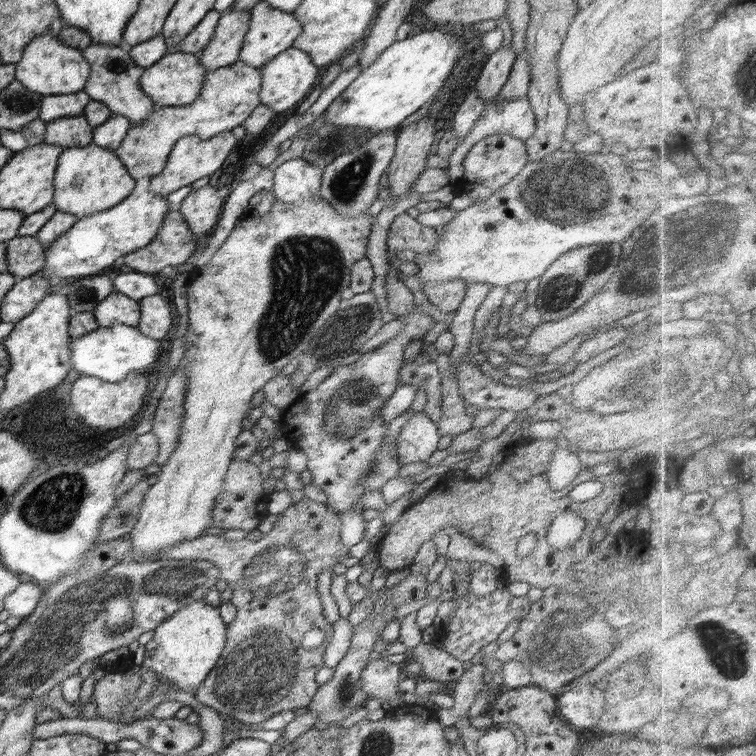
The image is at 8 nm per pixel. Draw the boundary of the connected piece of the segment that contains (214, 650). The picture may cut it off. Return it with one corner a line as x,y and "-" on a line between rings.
205,598
194,599
153,630
153,639
145,645
143,666
174,682
180,691
194,694
220,660
226,644
227,625
220,617
219,607
208,603

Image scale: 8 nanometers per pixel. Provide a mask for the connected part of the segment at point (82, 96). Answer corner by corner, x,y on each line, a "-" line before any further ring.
83,90
67,95
44,96
40,103
38,119
47,123
57,118
80,116
90,99

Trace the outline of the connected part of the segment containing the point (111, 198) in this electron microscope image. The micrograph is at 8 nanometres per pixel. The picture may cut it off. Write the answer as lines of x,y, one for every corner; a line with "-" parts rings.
90,143
83,147
63,147
54,174
53,205
62,212
82,218
120,204
137,183
130,177
115,151

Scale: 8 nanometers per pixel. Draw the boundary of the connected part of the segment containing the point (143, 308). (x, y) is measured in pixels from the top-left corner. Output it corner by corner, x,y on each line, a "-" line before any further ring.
161,292
160,294
147,296
146,298
139,300
141,317
136,327
144,336
151,338
152,340
160,340
160,338
164,338
170,330
172,318
174,318
174,314
172,313
172,309
170,309
168,301
164,300
162,296
164,296
164,294

